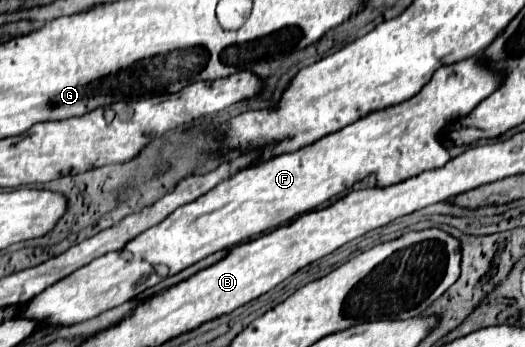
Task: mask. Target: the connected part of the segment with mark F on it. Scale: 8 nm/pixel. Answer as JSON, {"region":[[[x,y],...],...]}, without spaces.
{"region":[[[478,58],[442,66],[414,98],[374,110],[296,152],[236,172],[204,196],[176,208],[164,222],[142,232],[122,250],[108,252],[52,284],[24,304],[18,316],[36,320],[40,328],[76,326],[114,306],[134,300],[140,292],[218,250],[228,250],[252,236],[278,228],[294,216],[312,212],[368,174],[376,174],[376,186],[386,188],[426,170],[442,168],[452,156],[438,140],[440,130],[472,112],[500,86],[500,82],[502,76],[490,72]]]}

